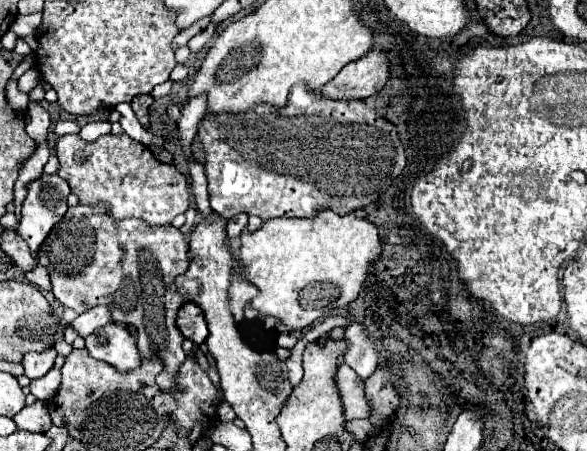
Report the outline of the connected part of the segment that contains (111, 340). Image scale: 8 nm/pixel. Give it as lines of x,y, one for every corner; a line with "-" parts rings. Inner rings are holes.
107,324
85,338
87,350
95,360
103,360
117,370
133,370
141,364
135,338
121,324

